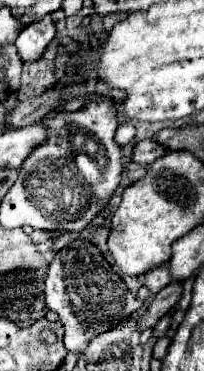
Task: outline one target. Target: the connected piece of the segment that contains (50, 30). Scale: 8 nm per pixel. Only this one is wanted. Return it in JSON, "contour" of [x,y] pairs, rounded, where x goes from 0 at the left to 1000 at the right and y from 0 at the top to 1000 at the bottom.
{"contour":[[[216,46],[206,57],[176,57],[108,78],[108,89],[78,105],[78,132],[108,164],[186,164],[245,111],[275,94],[275,73],[255,46]]]}

